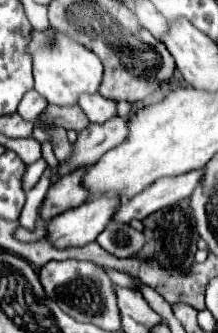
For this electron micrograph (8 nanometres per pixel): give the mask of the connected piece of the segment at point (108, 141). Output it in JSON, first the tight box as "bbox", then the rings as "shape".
{"bbox":[59,117,129,175],"shape":[[[113,117],[101,125],[89,125],[79,133],[79,139],[73,143],[75,155],[67,165],[59,165],[59,175],[65,175],[81,165],[89,167],[99,161],[103,153],[121,145],[127,135],[129,117]]]}

